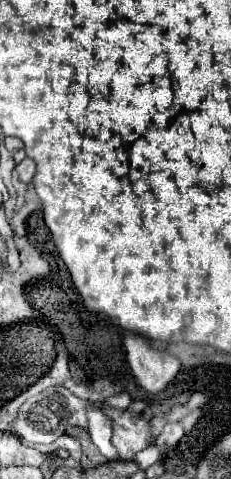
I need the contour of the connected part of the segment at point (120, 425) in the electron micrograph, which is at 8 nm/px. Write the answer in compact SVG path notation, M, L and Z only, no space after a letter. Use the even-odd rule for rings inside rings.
M100 405L98 409L112 421L111 442L118 449L122 461L132 461L138 451L154 441L150 421L144 415L132 413L130 409L114 409L110 405Z

